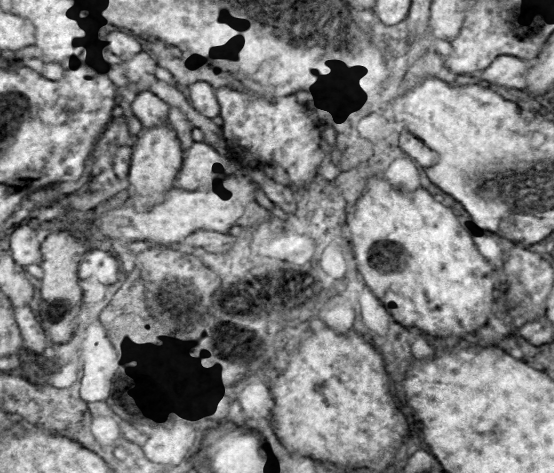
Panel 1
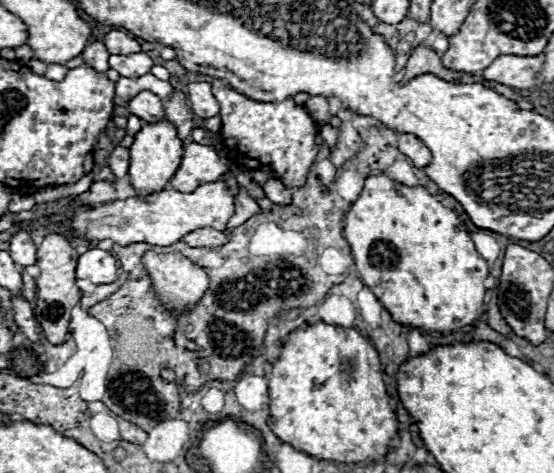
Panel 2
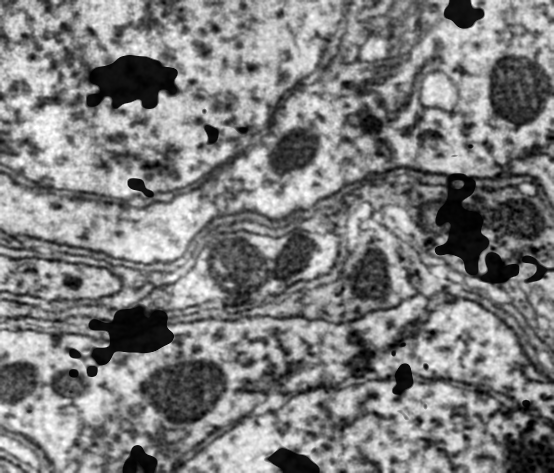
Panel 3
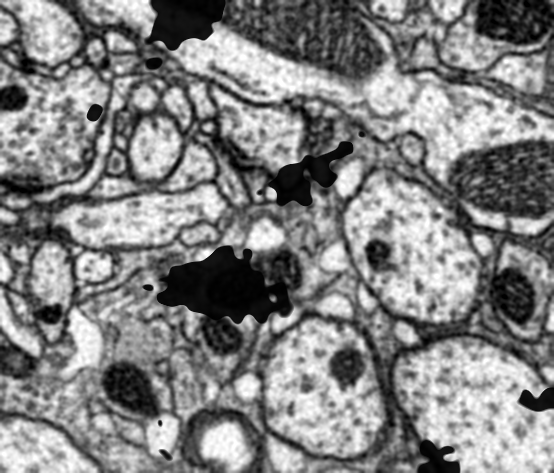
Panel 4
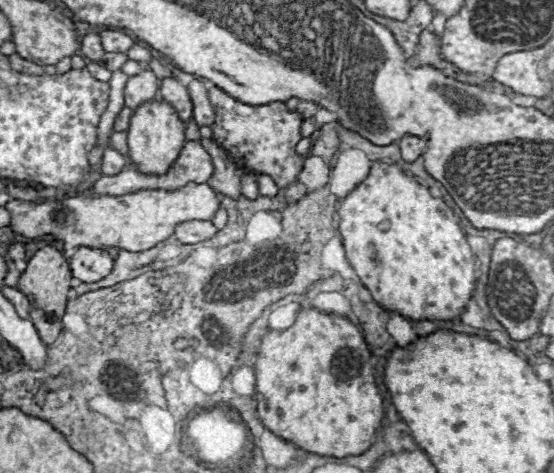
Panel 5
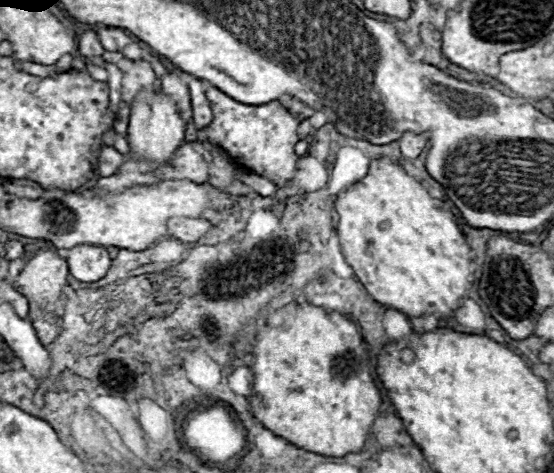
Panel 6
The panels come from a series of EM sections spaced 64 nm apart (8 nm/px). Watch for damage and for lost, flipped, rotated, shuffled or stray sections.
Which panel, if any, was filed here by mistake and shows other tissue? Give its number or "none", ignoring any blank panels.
3

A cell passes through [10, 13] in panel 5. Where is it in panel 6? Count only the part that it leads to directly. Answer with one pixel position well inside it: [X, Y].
[37, 36]

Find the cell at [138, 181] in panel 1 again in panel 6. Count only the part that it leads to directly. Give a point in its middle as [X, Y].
[156, 129]

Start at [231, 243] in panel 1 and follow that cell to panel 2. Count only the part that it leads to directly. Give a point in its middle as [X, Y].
[209, 238]

